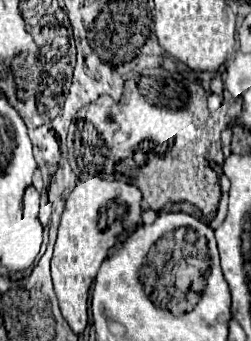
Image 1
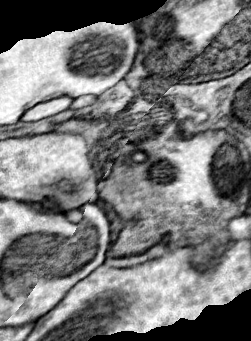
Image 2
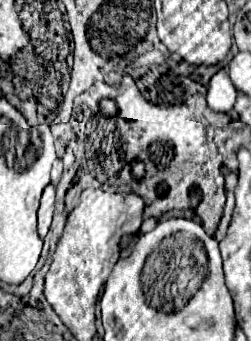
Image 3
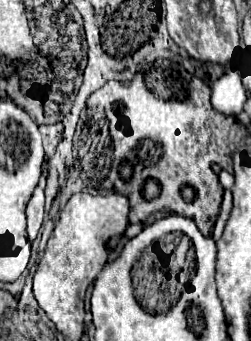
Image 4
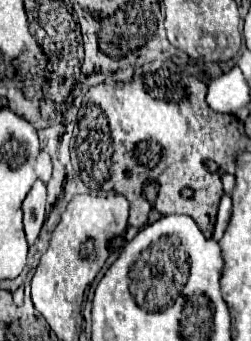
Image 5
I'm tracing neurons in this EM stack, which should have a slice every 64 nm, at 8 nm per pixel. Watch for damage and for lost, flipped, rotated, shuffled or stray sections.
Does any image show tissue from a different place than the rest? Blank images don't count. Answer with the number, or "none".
none

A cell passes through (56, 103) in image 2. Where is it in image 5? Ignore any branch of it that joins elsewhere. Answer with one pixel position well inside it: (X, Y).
(34, 206)

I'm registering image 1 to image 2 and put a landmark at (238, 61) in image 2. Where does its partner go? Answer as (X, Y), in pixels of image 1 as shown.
(66, 39)

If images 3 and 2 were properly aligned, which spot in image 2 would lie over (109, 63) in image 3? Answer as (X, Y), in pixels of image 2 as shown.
(229, 113)

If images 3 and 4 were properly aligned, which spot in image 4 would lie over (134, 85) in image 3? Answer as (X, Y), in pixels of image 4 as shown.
(145, 81)

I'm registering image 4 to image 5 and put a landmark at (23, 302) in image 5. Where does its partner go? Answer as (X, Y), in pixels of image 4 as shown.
(22, 300)

